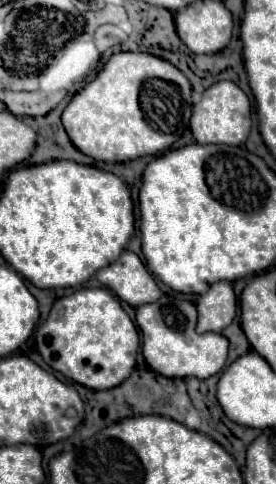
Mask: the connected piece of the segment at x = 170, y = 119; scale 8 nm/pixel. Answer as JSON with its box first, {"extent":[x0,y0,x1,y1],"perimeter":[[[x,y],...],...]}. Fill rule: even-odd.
{"extent":[63,52,191,162],"perimeter":[[[117,52],[93,82],[63,110],[63,126],[77,150],[97,162],[131,162],[167,150],[181,138],[191,118],[191,84],[163,58]]]}

